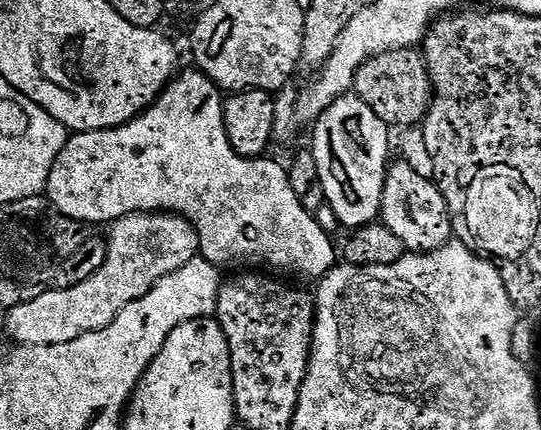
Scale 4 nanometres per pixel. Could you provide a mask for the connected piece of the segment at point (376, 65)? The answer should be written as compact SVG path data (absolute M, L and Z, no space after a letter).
M416 48L389 50L371 58L358 69L355 93L386 125L420 126L433 104L433 80L429 77L429 65Z

